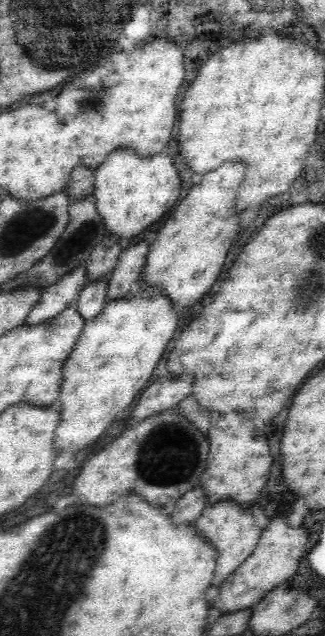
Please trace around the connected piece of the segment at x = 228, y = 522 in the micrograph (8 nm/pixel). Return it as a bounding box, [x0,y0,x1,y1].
[194,499,263,585]

